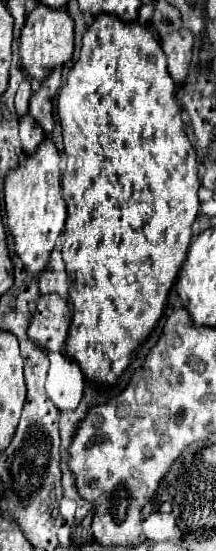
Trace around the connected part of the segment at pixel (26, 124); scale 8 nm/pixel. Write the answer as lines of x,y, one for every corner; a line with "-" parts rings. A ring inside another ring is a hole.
30,114
20,118
20,140
26,154
32,152
40,144
40,140
44,140
44,130
34,122

